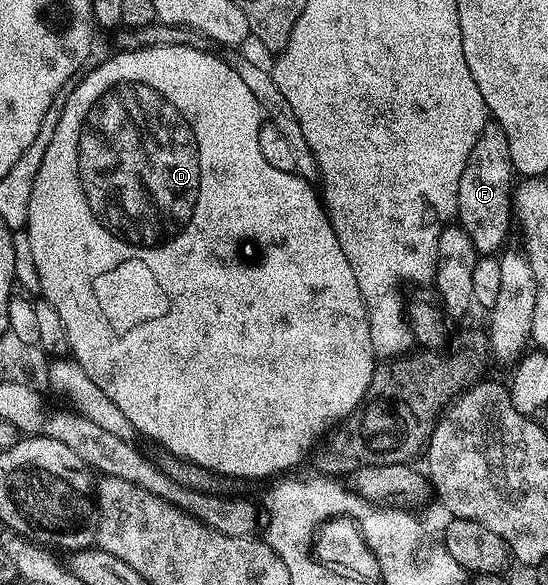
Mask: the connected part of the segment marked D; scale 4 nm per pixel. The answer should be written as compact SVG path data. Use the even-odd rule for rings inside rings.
M148 45L148 46L146 46L146 47L145 47L145 48L127 48L127 49L126 49L126 50L125 50L125 51L123 51L123 52L124 52L124 53L118 53L118 54L116 54L116 55L115 55L115 57L110 57L110 58L108 58L108 59L107 59L107 61L102 61L102 62L100 62L100 63L99 63L99 65L98 65L98 66L96 66L96 67L95 67L95 69L94 69L94 70L92 70L92 71L91 71L91 73L89 73L89 71L86 71L86 72L83 72L83 73L82 73L82 74L81 74L81 77L80 77L80 80L79 80L79 82L78 82L78 86L76 86L76 87L75 87L75 89L72 89L72 90L69 90L69 92L67 92L67 93L66 93L66 94L65 94L65 97L66 97L66 96L67 96L67 97L66 97L66 101L65 101L65 100L63 100L63 101L62 101L62 102L61 102L61 107L62 107L62 110L61 110L61 111L60 111L60 123L56 123L56 127L55 127L55 128L54 128L54 130L53 130L53 131L52 131L52 139L51 139L51 140L50 140L50 142L49 142L49 143L48 143L48 151L46 151L46 152L45 152L45 153L44 153L44 163L40 163L40 171L38 171L38 172L37 172L37 173L36 173L36 183L34 183L34 184L33 184L33 185L32 185L32 199L28 199L28 219L27 219L27 220L26 220L26 228L25 228L25 230L24 230L24 232L26 232L26 234L27 234L27 235L28 235L28 244L30 244L30 245L31 245L31 247L32 247L32 263L36 263L36 275L40 275L40 297L41 297L41 298L42 298L42 299L44 299L44 300L46 300L46 301L47 301L47 302L48 302L48 303L50 303L50 304L51 304L51 305L52 305L52 307L54 307L54 308L55 308L55 311L56 311L56 315L58 315L58 316L59 316L59 317L60 317L60 320L61 320L61 322L62 322L62 324L63 324L63 325L64 325L64 331L66 331L66 332L67 332L67 341L68 341L68 343L69 343L69 344L70 344L70 351L69 351L69 356L70 356L70 357L71 357L71 358L73 358L73 360L75 360L75 361L77 361L77 363L78 363L78 365L79 365L79 366L80 366L80 367L84 367L84 371L85 371L85 372L86 372L86 374L87 374L87 375L88 375L88 379L92 379L92 383L96 383L96 387L100 387L100 391L104 391L104 395L108 395L108 399L112 399L112 403L116 403L116 407L120 407L120 411L124 411L124 416L125 416L125 417L126 417L126 418L128 418L128 419L129 419L129 420L130 420L130 421L131 421L131 422L132 422L132 427L133 427L133 428L134 428L134 432L135 432L135 434L138 434L138 435L141 435L141 436L142 436L142 433L143 433L143 435L144 435L144 436L146 436L146 437L147 437L147 439L148 439L148 440L150 440L150 441L155 441L155 442L154 442L154 443L153 443L153 444L154 444L154 445L155 445L155 446L158 446L158 447L161 447L161 448L164 448L164 449L167 449L167 450L168 450L168 451L172 451L172 455L173 455L173 456L174 456L174 458L175 458L175 459L181 459L181 460L182 460L182 461L183 461L183 462L186 462L186 463L189 463L189 464L191 464L191 465L199 465L199 466L200 466L200 467L204 467L204 468L205 468L205 469L209 469L209 470L210 470L210 472L211 472L211 473L213 473L213 474L215 474L215 475L221 475L221 473L223 473L223 475L224 475L224 476L226 476L226 477L270 477L270 476L271 476L271 477L270 477L270 478L273 478L273 477L274 477L274 476L275 476L275 475L282 475L282 474L285 474L285 473L286 473L286 472L287 472L287 471L290 471L290 470L286 470L286 471L285 471L285 469L290 469L290 468L292 468L292 467L293 467L293 465L298 465L298 464L300 464L300 463L301 463L301 461L302 461L302 460L304 460L304 459L305 459L305 457L306 457L306 460L307 460L307 458L309 458L309 457L310 457L310 456L311 456L311 453L312 453L312 450L313 450L313 449L314 449L314 448L315 448L315 446L317 446L317 445L318 445L318 444L319 444L319 441L320 441L320 438L321 438L321 437L322 437L322 436L323 436L323 434L325 434L325 433L326 433L326 432L327 432L327 431L329 431L329 430L331 430L331 429L333 429L333 428L335 428L335 426L337 426L337 425L338 425L338 424L339 424L339 423L341 423L341 422L343 422L343 421L345 421L345 420L346 420L346 416L348 416L348 414L349 414L349 413L351 413L351 411L352 411L352 410L354 410L354 408L356 408L356 406L358 406L358 405L361 405L361 404L362 404L362 402L363 402L363 401L365 401L365 400L366 400L366 398L367 398L367 396L366 396L366 392L367 392L367 391L368 391L368 387L369 387L369 386L370 386L370 385L371 385L371 383L373 383L373 382L374 382L374 381L375 381L375 379L376 379L376 354L375 354L375 351L374 351L374 348L373 348L373 347L372 347L372 330L371 330L371 327L370 327L370 318L369 318L369 317L367 317L367 316L366 316L366 304L365 304L365 303L364 303L364 299L363 299L363 298L362 298L362 296L361 296L361 295L360 295L360 283L356 283L356 275L352 275L352 263L348 263L348 255L344 255L344 247L340 247L340 239L336 239L336 231L335 231L335 230L334 230L334 228L333 228L333 227L332 227L332 223L331 223L331 222L330 222L330 215L329 215L329 212L328 212L328 210L327 210L327 208L326 208L326 206L325 206L325 204L324 204L324 201L323 201L323 198L322 198L322 197L321 197L321 196L319 196L319 194L318 194L318 197L317 197L317 195L316 195L316 194L314 194L314 188L315 188L315 186L314 186L314 185L313 185L313 184L311 184L311 182L308 182L308 181L306 181L306 180L304 180L304 179L303 179L303 177L297 177L297 176L296 176L296 175L292 175L292 174L291 174L291 173L289 173L289 172L288 172L288 171L280 171L280 170L279 170L279 169L277 169L277 168L276 168L276 167L272 167L272 163L268 163L268 159L264 159L264 155L263 155L263 154L262 154L262 152L261 152L261 151L260 151L260 147L259 147L259 146L258 146L258 135L259 135L259 133L261 133L261 132L263 132L263 129L264 129L264 114L263 114L263 112L262 112L262 108L261 108L261 107L260 107L260 103L259 103L259 102L258 102L258 100L257 100L257 99L256 99L256 95L252 95L252 91L248 91L248 83L244 83L244 79L240 79L240 75L239 75L239 74L238 74L238 72L236 72L236 71L235 71L235 70L234 70L234 67L233 67L233 64L231 64L231 62L230 62L230 61L229 61L229 60L227 60L227 62L226 62L226 61L221 61L221 59L220 59L220 58L218 58L218 57L214 57L214 56L215 56L215 54L214 54L214 53L213 53L213 52L206 52L206 51L204 51L204 50L194 50L194 49L193 49L193 48L192 48L192 47L190 47L190 46L176 46L176 45Z

